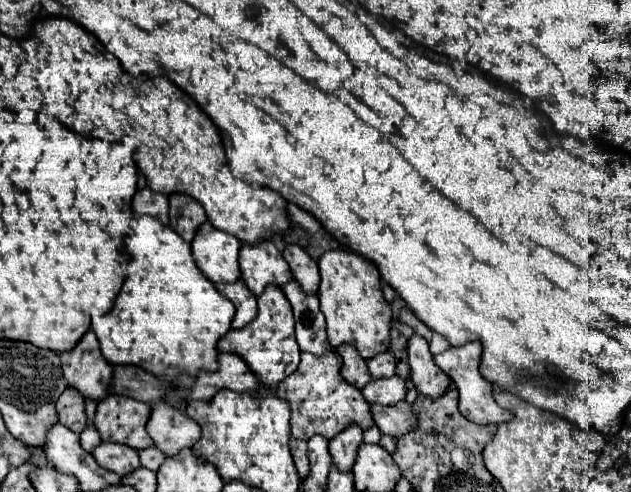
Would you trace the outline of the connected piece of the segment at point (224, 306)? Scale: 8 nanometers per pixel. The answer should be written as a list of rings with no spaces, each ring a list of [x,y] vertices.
[[[135,216],[135,218],[133,218],[133,226],[131,226],[129,234],[125,236],[125,250],[129,252],[129,258],[131,258],[131,260],[129,260],[129,276],[127,276],[127,280],[123,282],[121,292],[117,294],[115,304],[113,304],[113,308],[109,310],[109,314],[105,314],[101,320],[97,320],[97,322],[91,324],[91,330],[97,334],[97,340],[99,340],[99,344],[101,344],[101,352],[103,352],[103,356],[105,356],[105,360],[111,362],[111,364],[135,364],[135,366],[139,366],[139,364],[143,364],[143,362],[149,362],[149,366],[145,366],[145,370],[149,370],[149,372],[153,372],[153,374],[157,374],[157,376],[161,376],[161,378],[167,378],[169,382],[173,382],[173,384],[171,384],[173,388],[189,388],[189,386],[195,382],[197,372],[201,372],[201,370],[217,370],[217,342],[219,342],[219,338],[231,328],[231,320],[233,320],[233,316],[235,316],[235,308],[233,308],[233,304],[231,304],[225,296],[221,296],[221,294],[215,290],[215,284],[209,282],[209,278],[205,278],[205,274],[201,274],[201,270],[199,270],[197,264],[193,262],[191,244],[185,242],[175,230],[171,230],[171,228],[165,226],[165,224],[161,224],[157,218],[137,218],[137,216]]]

